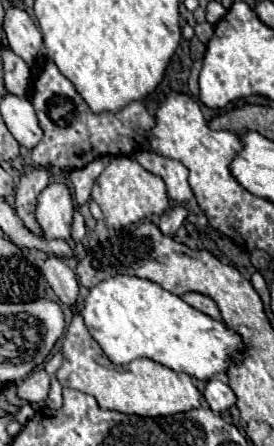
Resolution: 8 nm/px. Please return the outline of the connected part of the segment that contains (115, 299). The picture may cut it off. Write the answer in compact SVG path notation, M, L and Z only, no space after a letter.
M113 276L93 286L83 302L81 316L89 334L97 340L97 344L113 364L129 364L135 358L151 358L175 372L185 372L197 380L209 380L213 374L225 372L229 366L229 356L243 348L239 334L227 330L225 324L191 308L179 296L167 292L159 284L151 280L141 280L137 276Z

